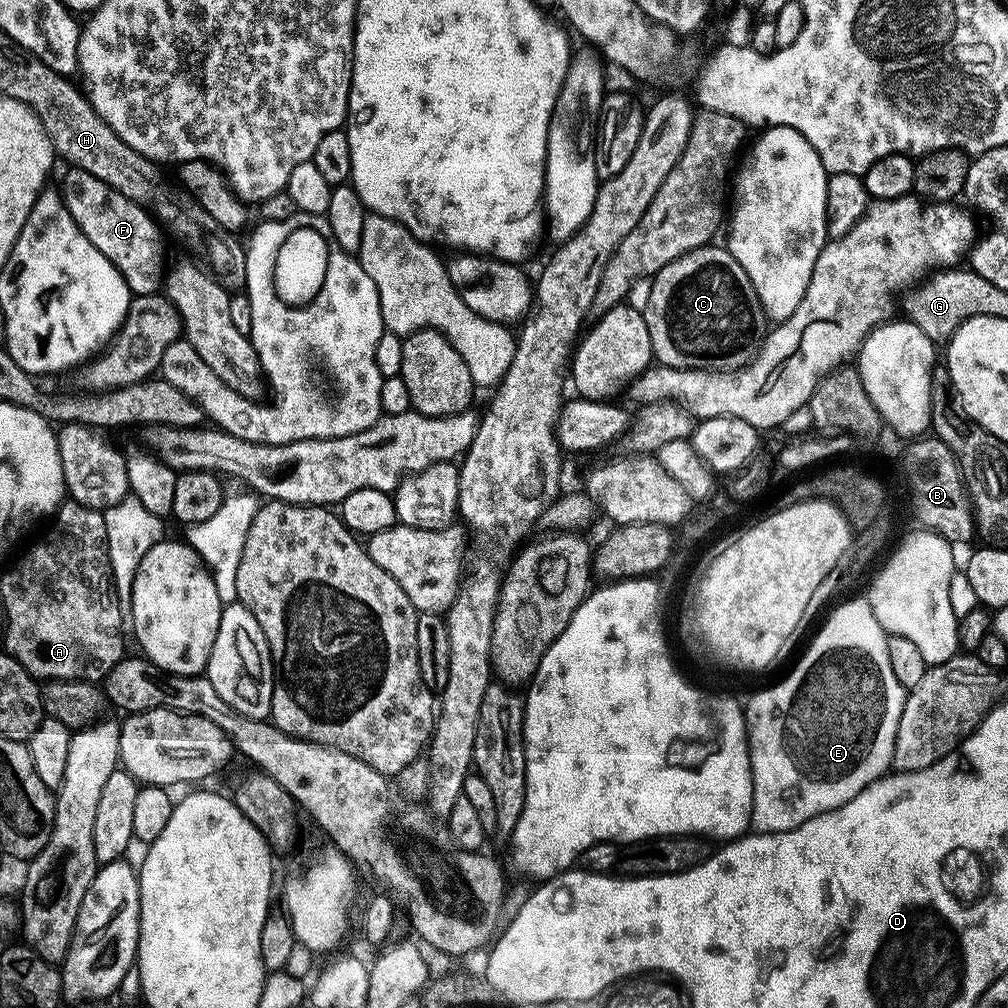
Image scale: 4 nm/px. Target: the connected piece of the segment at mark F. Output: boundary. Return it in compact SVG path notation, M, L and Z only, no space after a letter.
M69 167L64 176L62 195L65 206L70 210L74 222L110 258L110 262L128 284L129 293L151 297L152 292L161 291L166 280L164 274L164 236L155 224L147 208L130 202L118 190L106 186L98 178L86 174L80 168Z

